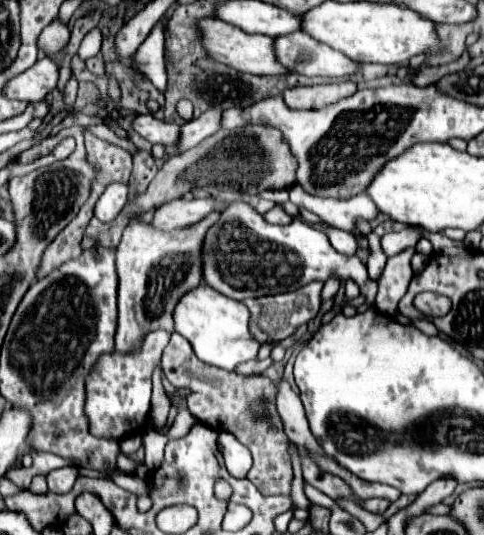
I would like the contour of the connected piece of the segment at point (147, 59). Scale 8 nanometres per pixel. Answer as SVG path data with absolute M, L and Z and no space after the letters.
M162 21L150 31L146 41L136 51L134 59L136 59L136 67L152 81L152 85L160 93L166 93L168 77L164 67L164 23Z

